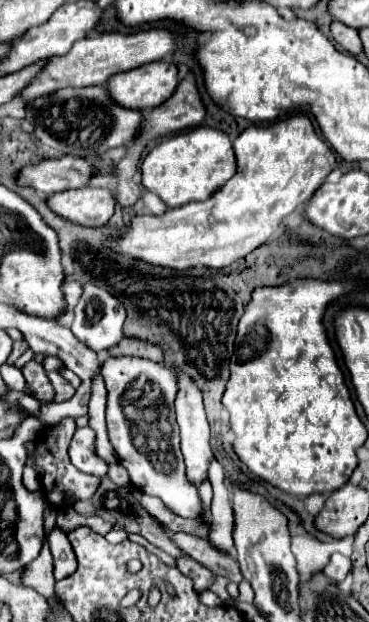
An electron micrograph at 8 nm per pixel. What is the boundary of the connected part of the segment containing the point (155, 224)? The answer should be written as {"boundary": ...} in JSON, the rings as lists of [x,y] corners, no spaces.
{"boundary":[[[293,115],[283,121],[267,123],[267,125],[251,125],[233,141],[235,157],[237,157],[237,173],[229,179],[215,195],[211,195],[203,203],[189,203],[177,209],[169,209],[165,215],[143,215],[135,217],[121,237],[111,237],[107,241],[113,251],[131,255],[145,263],[187,269],[193,265],[205,265],[213,269],[221,269],[231,265],[233,261],[253,253],[259,245],[263,245],[271,235],[281,229],[281,219],[303,205],[317,187],[327,179],[327,175],[337,167],[335,153],[331,147],[317,135],[307,115]]]}

